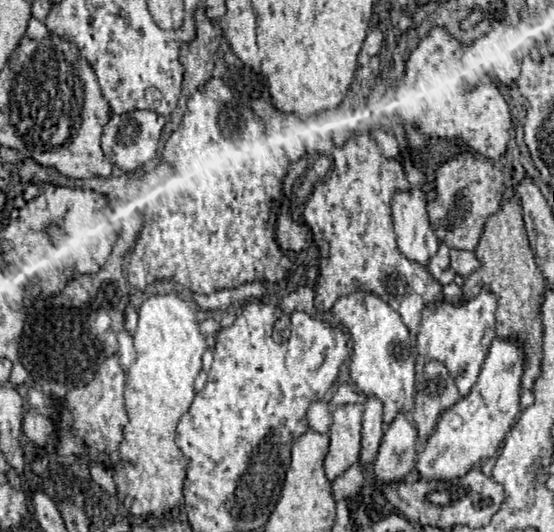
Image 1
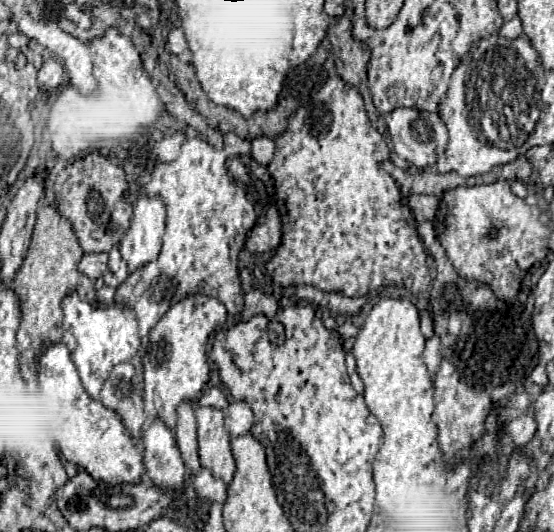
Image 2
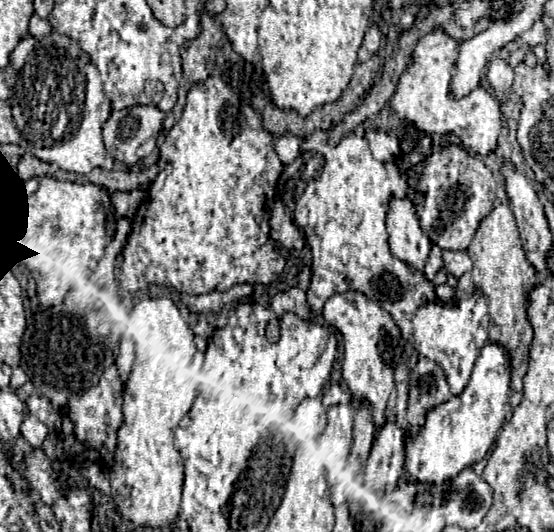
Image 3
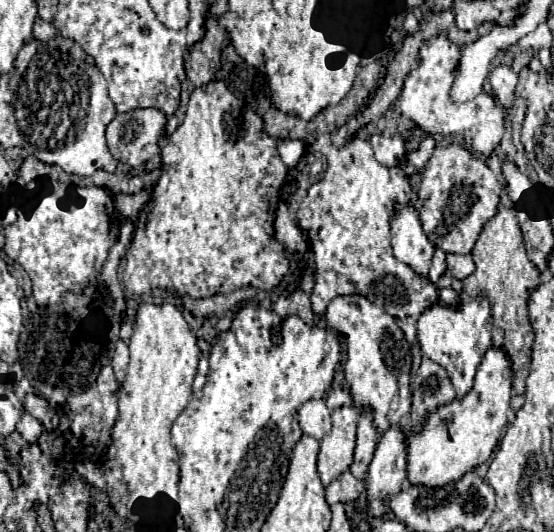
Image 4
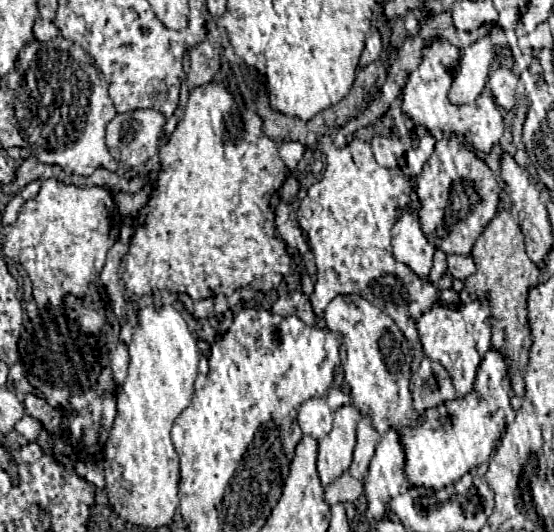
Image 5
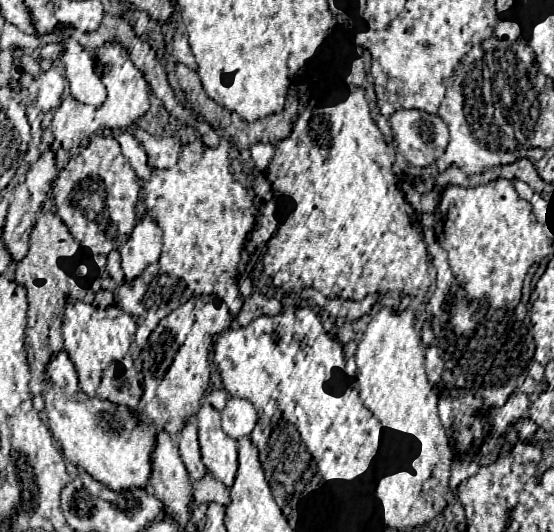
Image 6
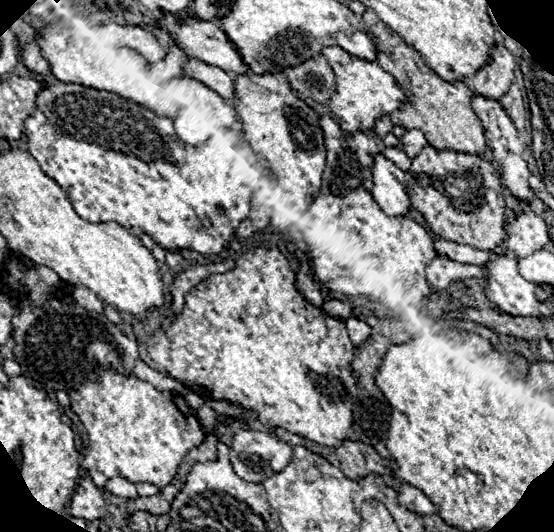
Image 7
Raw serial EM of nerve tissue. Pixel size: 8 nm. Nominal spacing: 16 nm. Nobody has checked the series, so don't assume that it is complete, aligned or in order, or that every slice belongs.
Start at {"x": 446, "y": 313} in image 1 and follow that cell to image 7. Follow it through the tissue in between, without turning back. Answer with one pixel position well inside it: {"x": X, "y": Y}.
{"x": 365, "y": 92}

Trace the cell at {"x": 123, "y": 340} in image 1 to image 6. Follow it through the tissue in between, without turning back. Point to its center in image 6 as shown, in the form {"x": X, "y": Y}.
{"x": 433, "y": 366}

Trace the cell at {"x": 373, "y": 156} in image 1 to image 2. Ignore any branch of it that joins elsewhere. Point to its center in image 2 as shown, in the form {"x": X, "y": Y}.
{"x": 207, "y": 217}

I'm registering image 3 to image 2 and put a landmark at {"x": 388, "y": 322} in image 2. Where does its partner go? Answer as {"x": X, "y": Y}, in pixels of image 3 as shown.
{"x": 161, "y": 320}

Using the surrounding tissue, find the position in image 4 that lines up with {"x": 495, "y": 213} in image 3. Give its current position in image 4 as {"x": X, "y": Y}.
{"x": 498, "y": 216}

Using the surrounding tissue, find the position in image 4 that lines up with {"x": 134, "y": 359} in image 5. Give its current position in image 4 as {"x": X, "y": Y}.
{"x": 134, "y": 359}

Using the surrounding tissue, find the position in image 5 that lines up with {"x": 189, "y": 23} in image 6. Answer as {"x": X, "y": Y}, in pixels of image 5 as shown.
{"x": 364, "y": 23}

